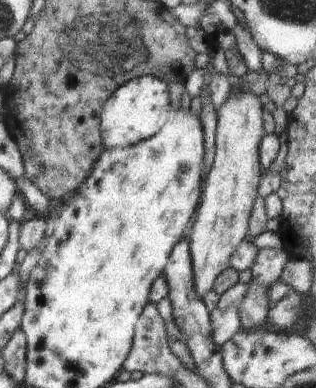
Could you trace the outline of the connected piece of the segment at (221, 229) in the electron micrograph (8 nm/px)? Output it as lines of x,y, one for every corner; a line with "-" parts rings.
231,91
217,109
215,156
203,192
195,211
196,220
189,242
194,272
194,289
201,297
213,289
216,277
229,267
229,259
245,239
254,199
258,194
260,176
265,172
259,160
259,145
265,136
262,128
263,104
260,97
249,91

